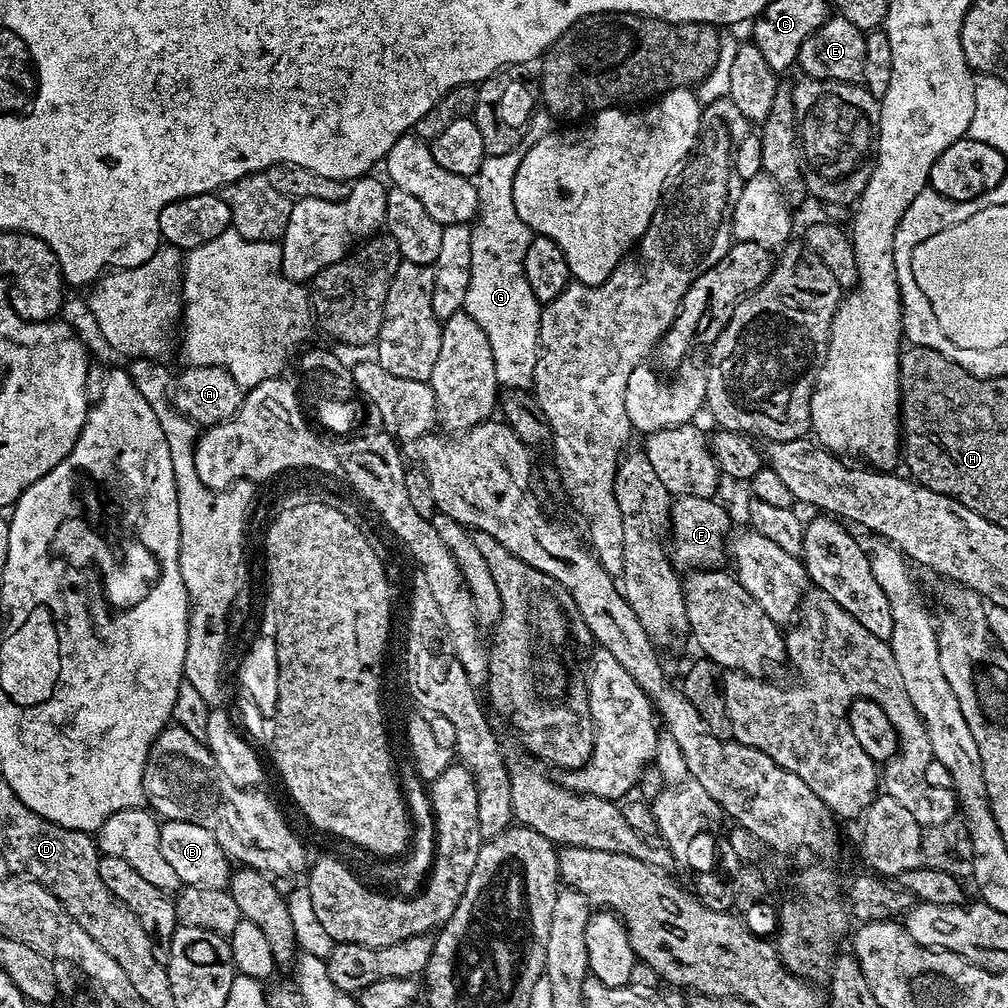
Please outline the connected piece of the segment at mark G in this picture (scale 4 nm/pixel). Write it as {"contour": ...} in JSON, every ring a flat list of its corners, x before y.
{"contour":[[542,104,537,105,535,111,532,112,531,118,528,119,528,130,524,132,522,142,514,150,510,150,506,154,494,154,493,156,485,156,484,161,481,164,481,168,477,170,474,177,474,183,478,190,478,206,480,211,474,221,474,227,472,228,472,241,471,247,471,263,470,263,470,282,469,289,466,290,466,298,463,306,463,311,470,314,470,318,474,318,474,322,478,322,478,326,482,326,482,330,486,330,486,338,490,338,490,350,494,350,494,370,496,371,496,377,500,383,500,388,504,390,528,390,533,387,532,379,534,378,534,370,536,369,536,363,540,357,540,313,542,311,541,301,536,299,534,290,530,290,530,282,526,282,526,274,524,273,524,259,526,258,526,250,530,246,530,242,533,238,533,231,528,227,526,222,522,222,522,218,518,218,518,210,514,206,514,174,518,174,518,166,522,162,522,158,530,150,531,146,540,142,542,138,550,135,557,129,558,122,553,114,544,107]]}

